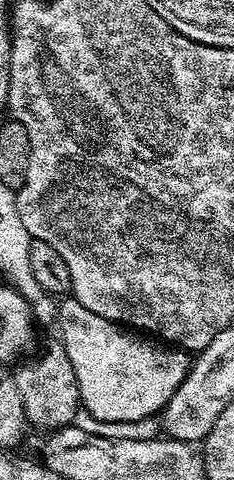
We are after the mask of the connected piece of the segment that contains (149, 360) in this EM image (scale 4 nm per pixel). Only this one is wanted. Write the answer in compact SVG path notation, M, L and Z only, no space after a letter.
M72 296L62 302L65 303L61 306L59 336L71 368L75 368L84 413L100 422L138 422L160 415L188 376L190 355L180 348L158 344L103 316L95 316L95 312L87 312Z

